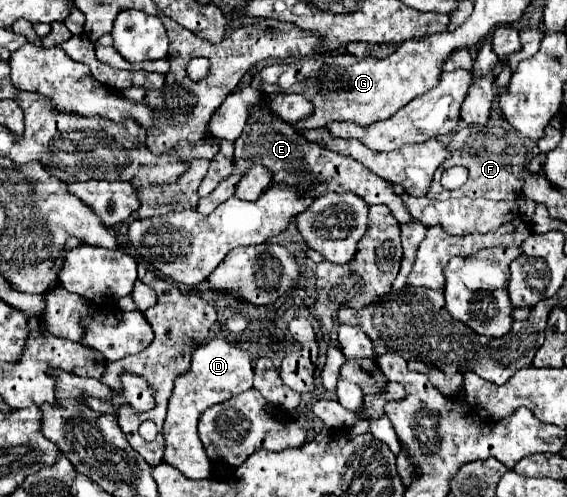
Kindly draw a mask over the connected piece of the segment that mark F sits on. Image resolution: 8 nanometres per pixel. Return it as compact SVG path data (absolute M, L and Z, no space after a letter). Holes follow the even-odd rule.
M467 125L453 135L453 139L449 143L449 151L451 151L451 157L447 161L443 161L441 167L435 171L427 197L431 197L431 199L485 197L485 199L501 201L501 199L517 199L521 195L521 175L525 169L527 151L525 151L523 141L517 131L507 131L503 127L489 127L489 125ZM453 165L467 167L469 179L461 189L447 191L439 183L439 179L441 179L441 173Z

